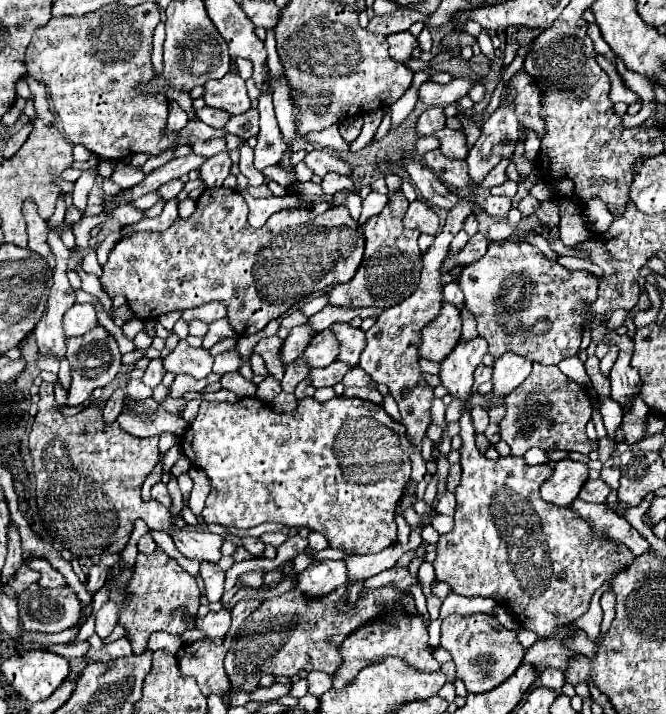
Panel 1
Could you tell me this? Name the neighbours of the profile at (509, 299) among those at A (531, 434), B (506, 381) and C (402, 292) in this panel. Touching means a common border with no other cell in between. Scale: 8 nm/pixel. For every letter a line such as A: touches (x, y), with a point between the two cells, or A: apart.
A: touches (545, 364)
B: touches (517, 354)
C: apart

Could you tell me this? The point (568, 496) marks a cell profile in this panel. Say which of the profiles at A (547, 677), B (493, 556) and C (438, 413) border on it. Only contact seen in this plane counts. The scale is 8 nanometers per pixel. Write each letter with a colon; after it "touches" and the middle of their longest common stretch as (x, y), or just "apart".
A: apart
B: touches (546, 500)
C: apart

